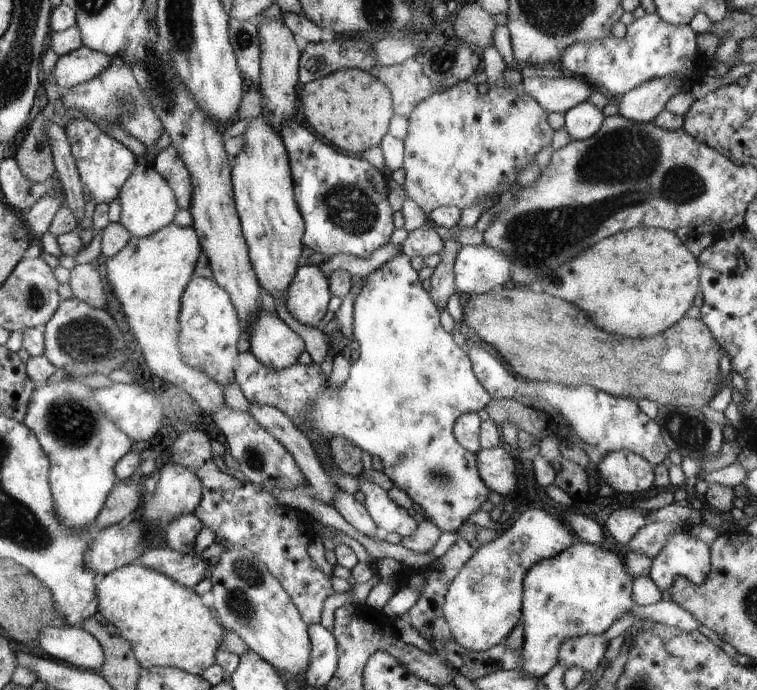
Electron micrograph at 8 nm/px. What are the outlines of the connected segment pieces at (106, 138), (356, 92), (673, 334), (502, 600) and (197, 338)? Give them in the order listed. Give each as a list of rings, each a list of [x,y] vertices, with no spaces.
[[[76,119],[65,130],[71,144],[71,151],[80,175],[83,192],[90,194],[94,203],[110,201],[120,192],[123,184],[130,178],[132,171],[138,166],[137,156],[102,129],[93,124],[92,120]]]
[[[340,69],[328,76],[302,85],[300,108],[306,122],[324,140],[331,141],[336,148],[353,155],[361,155],[372,147],[378,147],[388,132],[392,112],[390,89],[363,69]]]
[[[512,284],[512,286],[506,286],[504,288],[495,288],[492,291],[485,293],[478,293],[475,295],[462,295],[460,296],[460,302],[463,310],[463,323],[466,326],[470,326],[480,338],[482,342],[486,342],[489,345],[494,346],[502,358],[512,366],[512,370],[524,378],[530,378],[530,380],[550,380],[550,382],[558,382],[558,384],[564,384],[564,386],[584,386],[586,384],[591,387],[600,389],[601,391],[611,393],[612,396],[621,396],[623,399],[638,400],[641,398],[648,398],[657,402],[658,406],[674,405],[677,407],[694,407],[699,409],[701,406],[707,404],[707,402],[714,397],[714,384],[716,384],[716,376],[720,374],[720,356],[722,356],[722,350],[720,350],[719,342],[711,335],[711,332],[704,321],[695,319],[692,317],[684,317],[679,323],[670,327],[668,330],[661,332],[659,335],[643,339],[643,338],[622,338],[622,336],[614,336],[612,334],[606,334],[602,330],[598,330],[576,306],[572,306],[568,301],[559,298],[552,298],[548,294],[536,294],[532,288],[524,286],[522,284]]]
[[[528,509],[497,539],[481,545],[456,572],[443,604],[454,642],[471,651],[502,643],[523,616],[523,580],[541,560],[559,555],[574,542],[572,528],[544,510]]]
[[[194,277],[188,286],[184,289],[180,301],[180,310],[178,315],[179,324],[179,345],[181,353],[186,357],[187,362],[196,369],[203,370],[210,374],[220,386],[226,386],[235,380],[235,368],[239,362],[238,341],[243,333],[241,322],[238,318],[234,302],[226,294],[223,288],[220,288],[212,279],[204,277]]]

